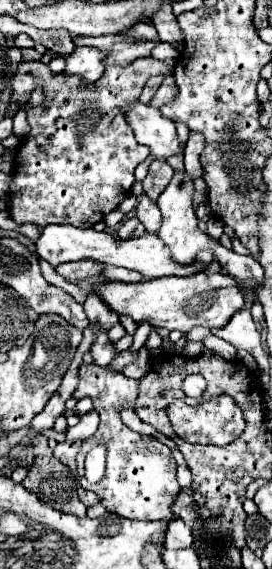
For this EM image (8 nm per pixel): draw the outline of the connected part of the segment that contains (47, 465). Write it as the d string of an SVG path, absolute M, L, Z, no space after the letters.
M42 434L36 436L36 438L32 440L32 446L34 446L34 464L30 466L28 476L24 478L22 486L24 486L26 490L30 490L32 494L38 494L38 498L40 498L42 502L46 502L48 506L54 506L54 510L60 510L60 512L66 512L66 514L74 514L74 516L78 516L78 518L84 518L84 516L86 516L86 506L80 502L80 498L78 498L78 494L76 494L78 482L76 482L76 478L72 476L70 468L64 466L64 464L52 454L46 436L42 436Z

